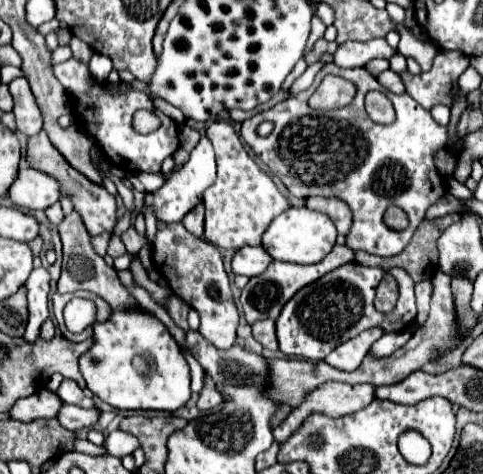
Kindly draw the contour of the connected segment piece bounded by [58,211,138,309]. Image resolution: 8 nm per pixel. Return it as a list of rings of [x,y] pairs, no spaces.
[[[72,211],[60,223],[60,237],[62,237],[62,245],[64,245],[64,261],[62,261],[62,275],[58,279],[58,293],[84,289],[84,291],[92,291],[92,293],[100,295],[106,303],[110,303],[112,309],[116,309],[116,307],[136,307],[138,305],[136,299],[120,283],[116,269],[108,267],[106,261],[100,255],[96,255],[96,251],[92,249],[90,235],[88,235],[88,231],[82,223],[82,217],[76,211]]]

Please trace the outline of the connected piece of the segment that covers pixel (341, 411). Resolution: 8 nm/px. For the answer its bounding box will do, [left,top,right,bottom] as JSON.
[274,383,374,443]

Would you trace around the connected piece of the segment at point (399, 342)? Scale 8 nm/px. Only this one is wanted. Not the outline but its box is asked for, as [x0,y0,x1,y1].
[370,331,410,359]

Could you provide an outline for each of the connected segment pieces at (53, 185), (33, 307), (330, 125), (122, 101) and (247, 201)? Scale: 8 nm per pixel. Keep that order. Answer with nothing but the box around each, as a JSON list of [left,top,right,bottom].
[[8,167,60,209],[24,267,50,343],[240,63,450,257],[54,59,180,173],[204,121,290,251]]

